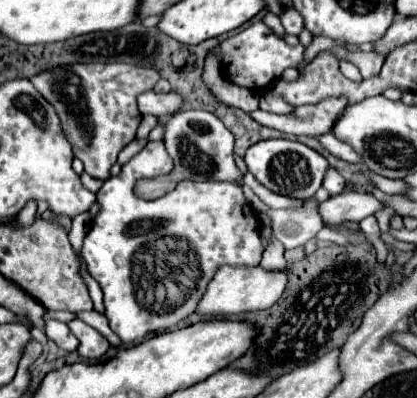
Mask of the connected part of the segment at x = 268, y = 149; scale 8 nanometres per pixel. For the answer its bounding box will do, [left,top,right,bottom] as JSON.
[245,139,329,199]

